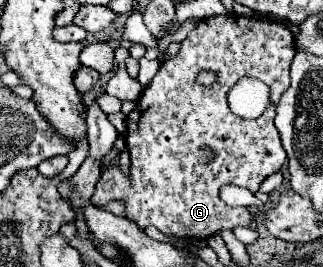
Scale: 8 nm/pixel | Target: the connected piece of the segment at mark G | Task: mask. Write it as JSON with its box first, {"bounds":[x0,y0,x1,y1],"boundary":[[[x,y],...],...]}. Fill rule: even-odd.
{"bounds":[92,16,296,238],"boundary":[[[210,16],[200,20],[196,30],[182,42],[182,50],[172,60],[164,60],[162,68],[154,76],[148,88],[136,102],[136,108],[126,118],[126,146],[130,152],[130,178],[126,178],[118,166],[106,168],[96,184],[92,196],[94,206],[104,206],[110,200],[122,200],[126,204],[126,218],[138,226],[156,226],[162,234],[184,238],[208,238],[220,230],[232,230],[236,226],[250,226],[250,212],[246,208],[226,206],[218,190],[224,184],[236,184],[256,192],[262,180],[278,170],[286,162],[286,152],[280,144],[278,130],[274,126],[276,104],[290,84],[290,64],[296,54],[294,34],[280,22],[262,20],[256,16]],[[204,70],[212,70],[216,80],[212,86],[202,86],[196,76]],[[244,76],[262,80],[270,88],[270,106],[256,120],[244,120],[228,108],[228,90]]]}

